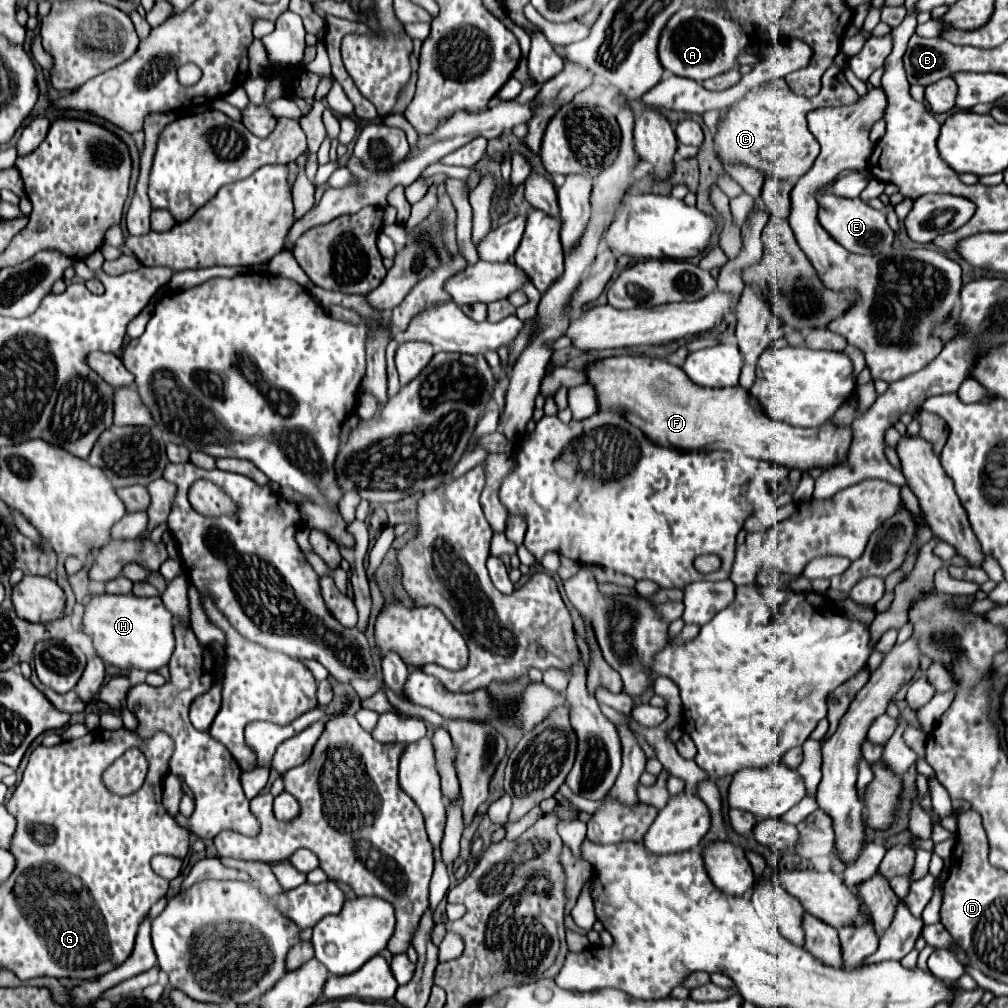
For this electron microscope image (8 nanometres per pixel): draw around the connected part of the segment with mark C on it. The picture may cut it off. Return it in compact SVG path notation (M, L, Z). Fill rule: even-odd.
M830 66L822 76L822 88L816 96L806 98L788 90L784 78L772 80L768 84L750 88L740 100L728 106L722 122L714 132L714 150L718 160L728 164L746 164L758 172L776 178L784 178L796 184L802 174L806 174L820 154L816 138L810 134L806 124L806 114L822 106L844 106L858 100L856 90L848 84L844 72L838 66Z

